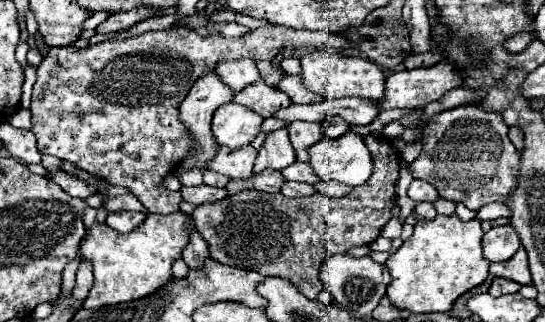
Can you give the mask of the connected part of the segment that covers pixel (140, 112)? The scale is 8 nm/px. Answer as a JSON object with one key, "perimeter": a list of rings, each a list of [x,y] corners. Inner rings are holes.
{"perimeter":[[[265,24],[261,28],[249,30],[241,38],[225,38],[217,32],[199,36],[187,28],[167,28],[153,30],[141,36],[131,36],[125,40],[107,40],[99,44],[89,44],[87,48],[67,46],[51,48],[49,54],[37,68],[37,82],[31,94],[31,114],[33,114],[33,132],[37,136],[37,150],[41,154],[57,156],[67,160],[73,166],[97,176],[113,186],[127,188],[139,202],[157,214],[173,214],[179,210],[181,192],[171,192],[163,186],[163,178],[173,172],[181,160],[191,150],[191,140],[187,128],[179,122],[179,104],[189,94],[197,78],[213,72],[223,60],[249,58],[273,60],[279,50],[287,48],[353,48],[353,44],[343,34],[333,32],[311,32],[311,30],[293,30],[279,24]]]}

